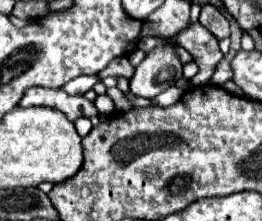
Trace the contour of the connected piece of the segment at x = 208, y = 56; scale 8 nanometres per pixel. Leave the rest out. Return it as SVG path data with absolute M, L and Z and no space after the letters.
M198 22L192 24L192 28L186 28L184 32L180 32L176 40L182 48L186 48L192 54L194 62L198 64L198 73L192 78L192 82L196 86L205 85L214 74L218 62L222 60L218 40Z

